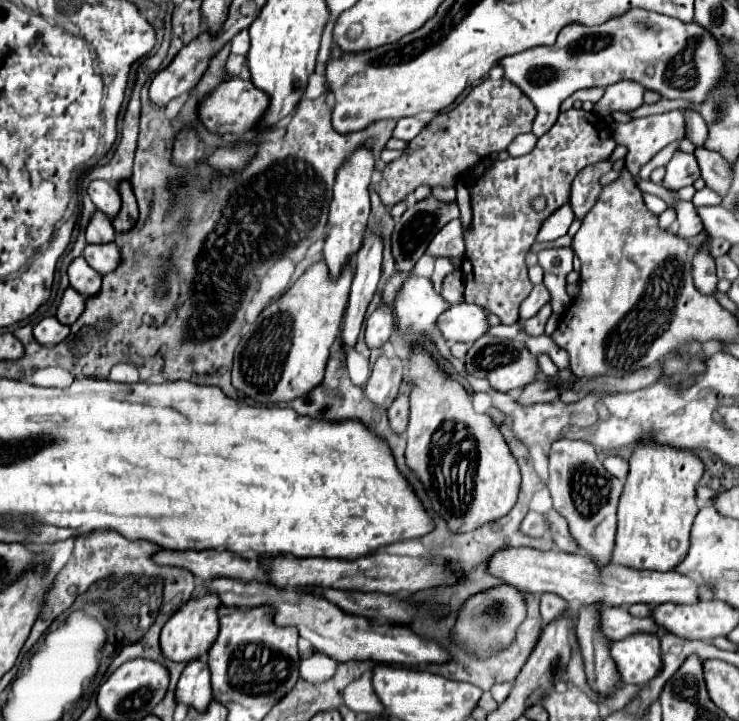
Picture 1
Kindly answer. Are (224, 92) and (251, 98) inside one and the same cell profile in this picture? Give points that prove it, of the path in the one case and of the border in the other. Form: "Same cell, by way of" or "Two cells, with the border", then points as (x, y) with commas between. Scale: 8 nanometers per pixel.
Same cell, by way of (233, 109)

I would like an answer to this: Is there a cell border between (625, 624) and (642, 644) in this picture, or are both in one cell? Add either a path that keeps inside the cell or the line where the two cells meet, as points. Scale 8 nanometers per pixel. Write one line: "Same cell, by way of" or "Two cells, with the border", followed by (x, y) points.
Two cells, with the border (612, 642), (620, 641), (625, 637), (629, 637), (629, 635), (640, 632), (648, 634), (658, 634), (658, 636), (660, 636)

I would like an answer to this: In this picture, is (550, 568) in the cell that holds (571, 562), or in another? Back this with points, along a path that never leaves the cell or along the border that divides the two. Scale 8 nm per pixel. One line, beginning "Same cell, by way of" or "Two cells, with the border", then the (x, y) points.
Same cell, by way of (559, 562)

